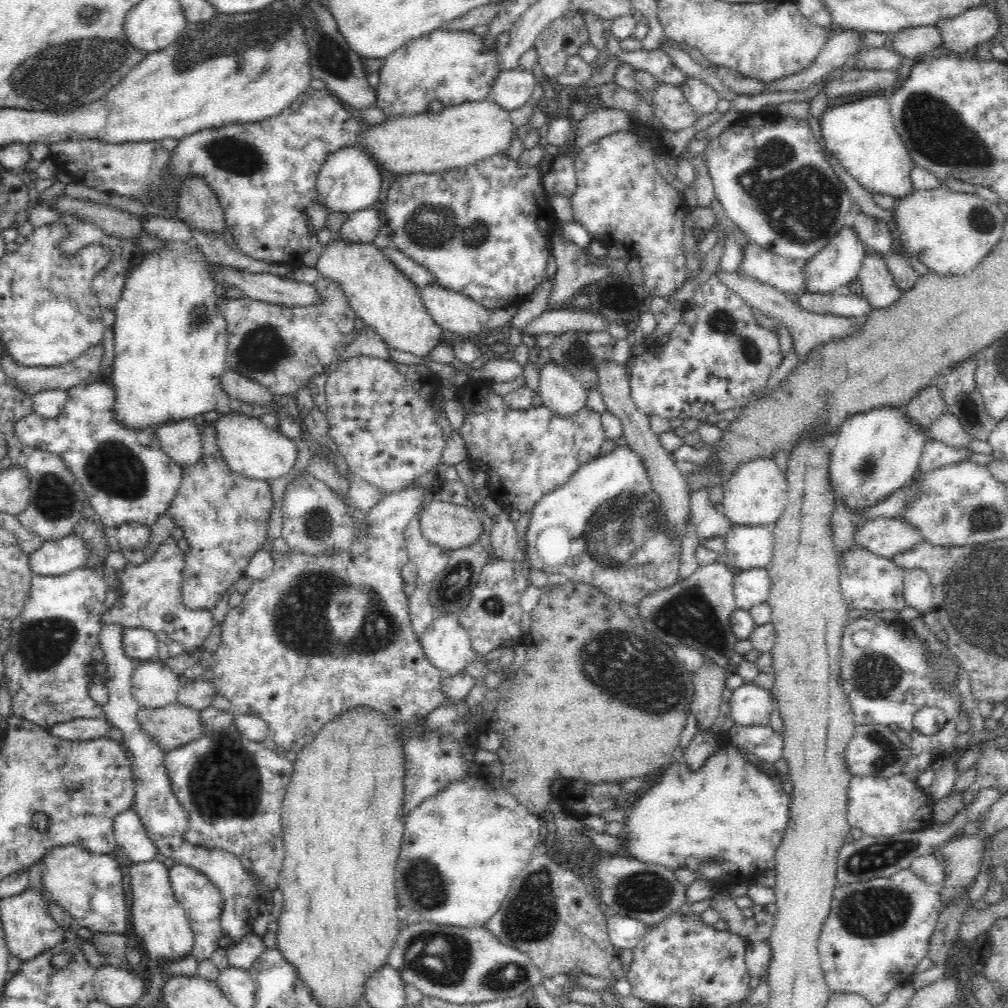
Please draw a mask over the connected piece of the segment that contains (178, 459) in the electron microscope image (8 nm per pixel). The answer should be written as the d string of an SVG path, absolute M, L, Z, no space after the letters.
M191 420L168 422L154 428L162 450L181 467L196 464L202 456L198 426Z

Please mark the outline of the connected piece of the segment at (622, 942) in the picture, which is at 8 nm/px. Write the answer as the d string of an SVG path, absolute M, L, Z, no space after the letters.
M616 914L607 918L608 938L618 951L625 948L632 950L646 934L646 927L646 924L635 918Z

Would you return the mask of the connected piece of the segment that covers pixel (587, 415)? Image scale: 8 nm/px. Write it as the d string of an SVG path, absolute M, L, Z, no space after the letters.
M471 379L460 388L457 399L464 409L464 422L459 433L464 439L472 468L487 474L489 496L509 512L515 509L520 511L520 514L531 512L542 496L566 484L582 464L590 462L597 456L602 443L606 440L600 422L601 414L594 412L588 405L574 416L566 417L558 416L544 405L512 410L506 407L504 397L490 389L491 384L493 383Z

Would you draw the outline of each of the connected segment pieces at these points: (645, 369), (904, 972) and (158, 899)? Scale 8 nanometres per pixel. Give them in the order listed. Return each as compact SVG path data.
M716 274L698 286L687 303L679 322L669 332L668 342L653 344L636 357L630 370L629 385L638 410L649 417L654 415L668 420L692 418L704 422L725 416L730 409L745 407L751 400L761 397L783 357L778 335L758 324L750 306L722 284Z
M910 868L900 869L892 876L842 886L837 884L817 944L828 989L834 994L858 994L872 1005L884 1002L894 988L911 982L918 961L927 956L929 940L942 910L939 891Z
M155 858L148 862L134 863L132 868L129 870L131 876L131 886L133 890L132 898L132 910L130 910L130 925L132 926L131 931L134 932L136 938L142 941L141 953L145 952L150 960L154 962L176 962L184 956L191 954L192 946L194 946L194 933L191 929L190 921L186 916L182 907L176 900L170 879L169 879L169 868L167 868L163 859Z

